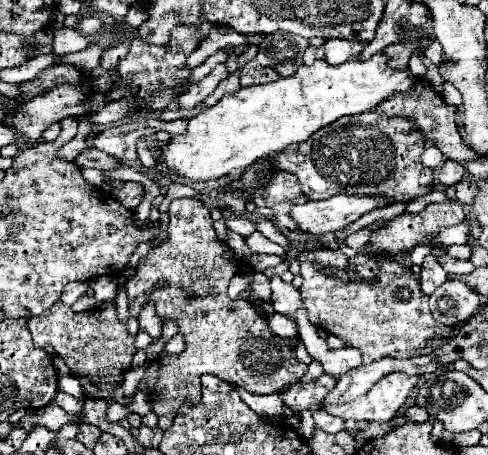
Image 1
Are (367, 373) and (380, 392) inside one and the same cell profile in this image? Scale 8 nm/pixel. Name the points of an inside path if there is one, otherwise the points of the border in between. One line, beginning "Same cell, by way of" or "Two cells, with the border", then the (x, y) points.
Two cells, with the border (323, 404), (351, 402), (363, 396), (376, 382), (379, 382), (384, 376), (391, 373), (401, 372), (409, 377), (416, 375)

